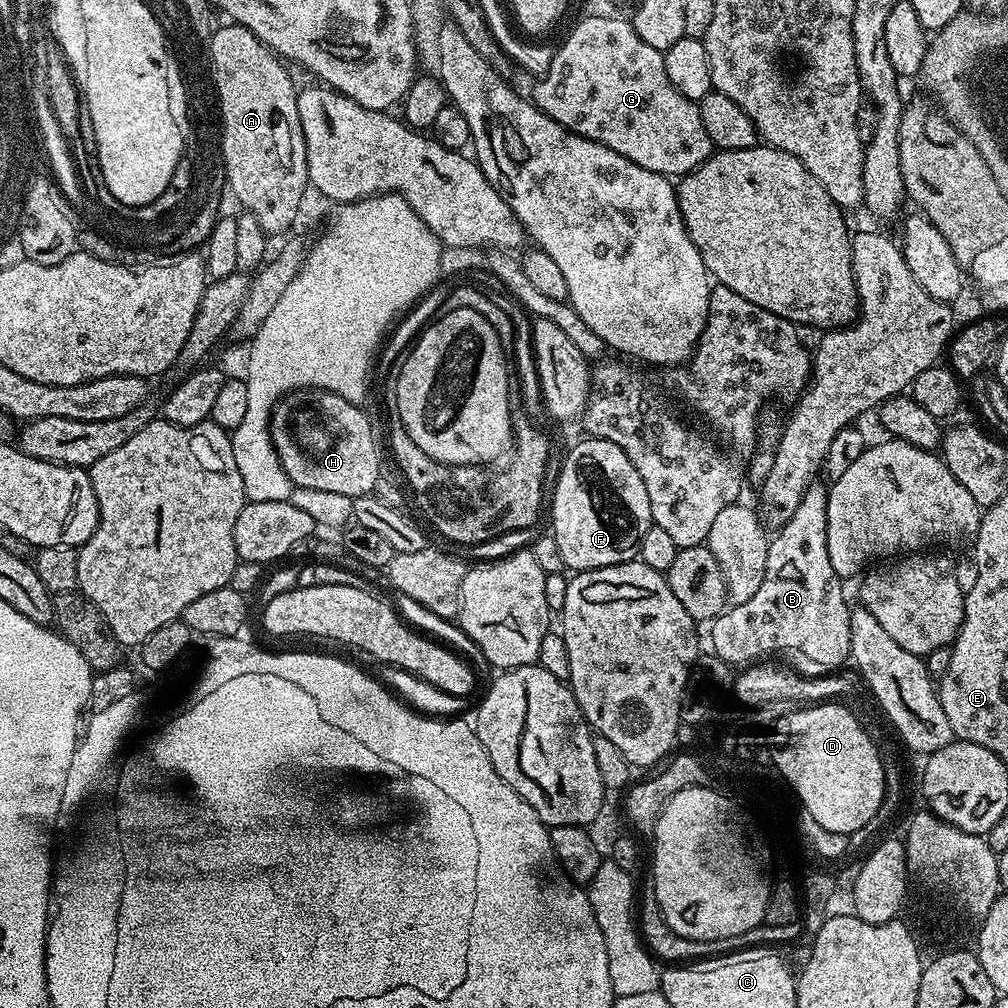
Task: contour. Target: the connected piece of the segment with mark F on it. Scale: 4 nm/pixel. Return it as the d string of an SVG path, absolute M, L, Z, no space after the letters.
M584 438L568 452L564 465L560 468L560 477L556 480L556 493L552 496L552 528L550 534L558 542L558 551L562 554L565 569L573 573L589 572L595 568L605 568L615 564L625 564L627 560L637 559L642 534L652 525L650 498L646 495L646 486L634 470L634 462L614 446L595 438Z

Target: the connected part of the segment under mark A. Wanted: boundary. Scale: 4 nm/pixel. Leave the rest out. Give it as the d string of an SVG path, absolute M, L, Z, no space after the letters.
M237 24L224 25L223 33L216 35L212 41L212 56L215 56L216 76L219 76L220 94L223 97L224 120L227 121L227 144L221 146L224 154L224 175L226 177L227 187L236 195L236 200L241 204L244 212L254 214L254 218L258 218L258 226L262 226L262 230L269 234L275 232L287 233L292 223L296 220L296 215L300 212L300 207L304 204L304 191L309 191L308 183L308 167L306 166L306 142L302 138L302 122L298 118L298 102L296 94L297 85L292 85L292 76L287 72L285 61L277 56L271 48L267 48L248 28L243 28Z

